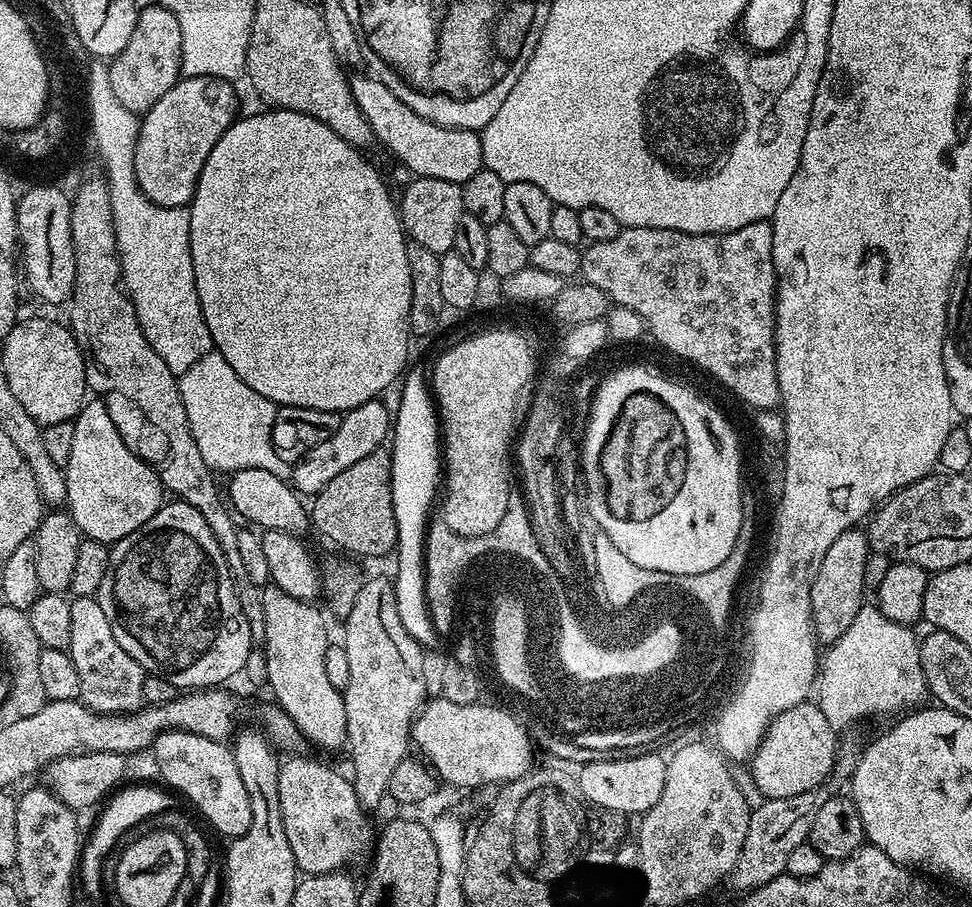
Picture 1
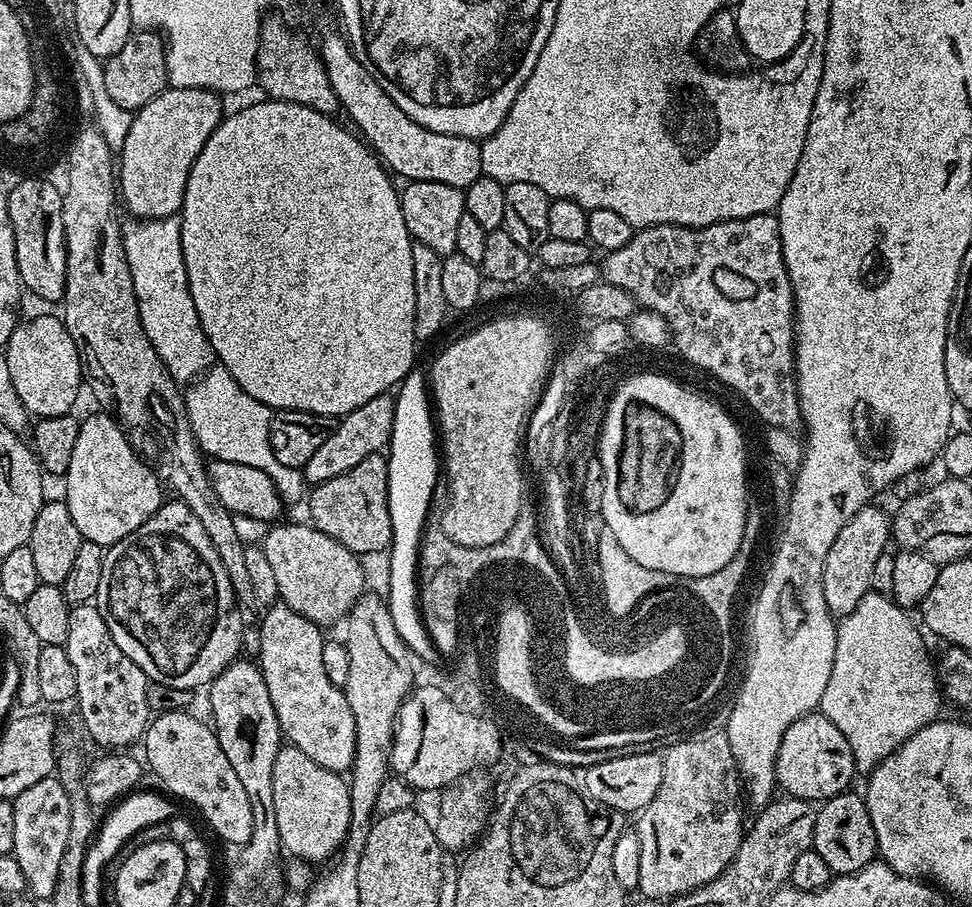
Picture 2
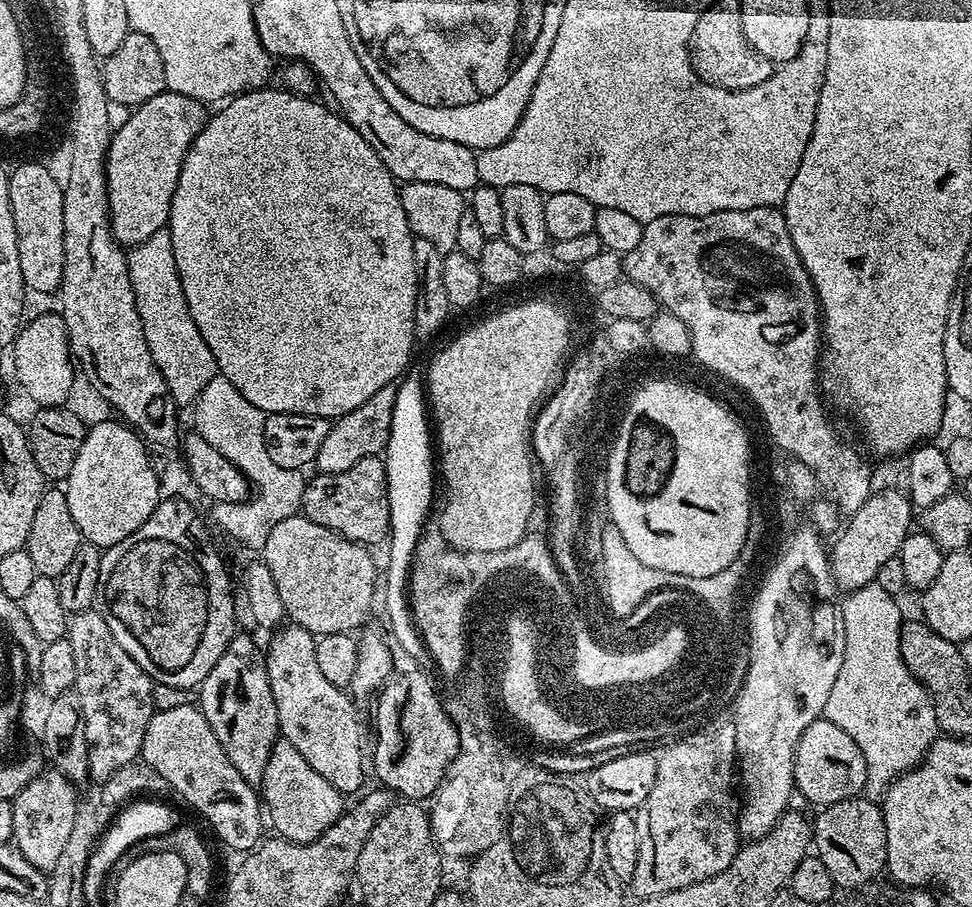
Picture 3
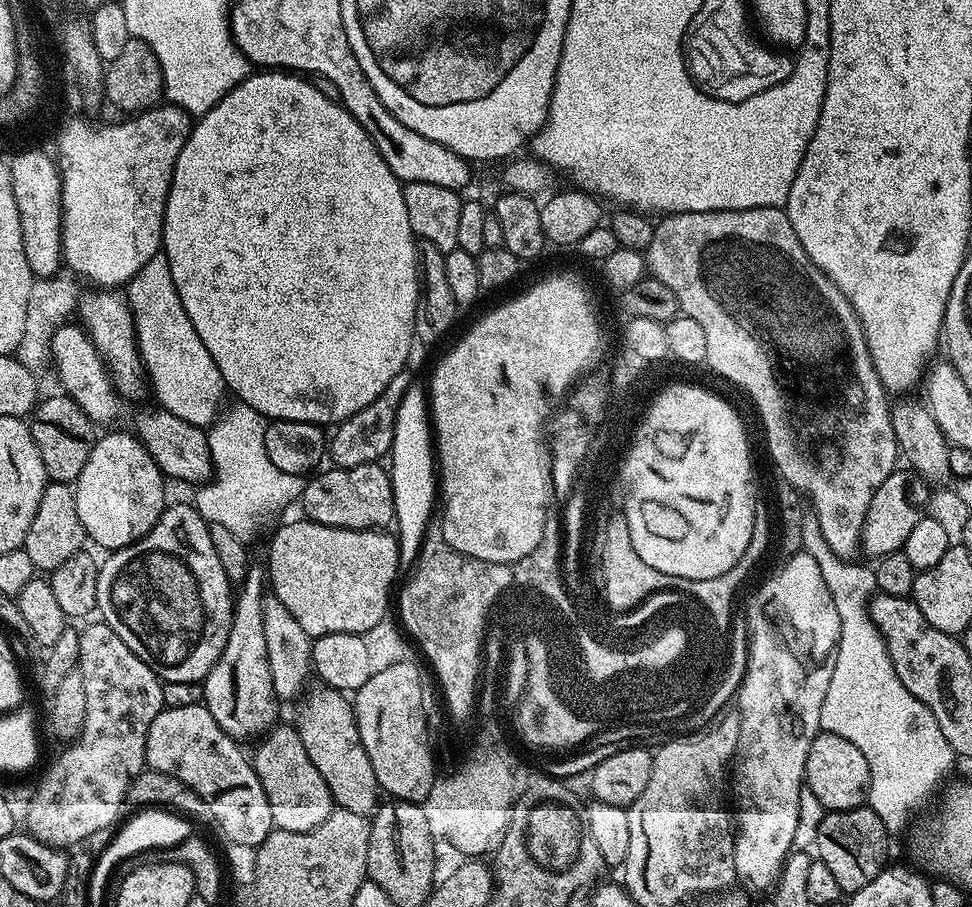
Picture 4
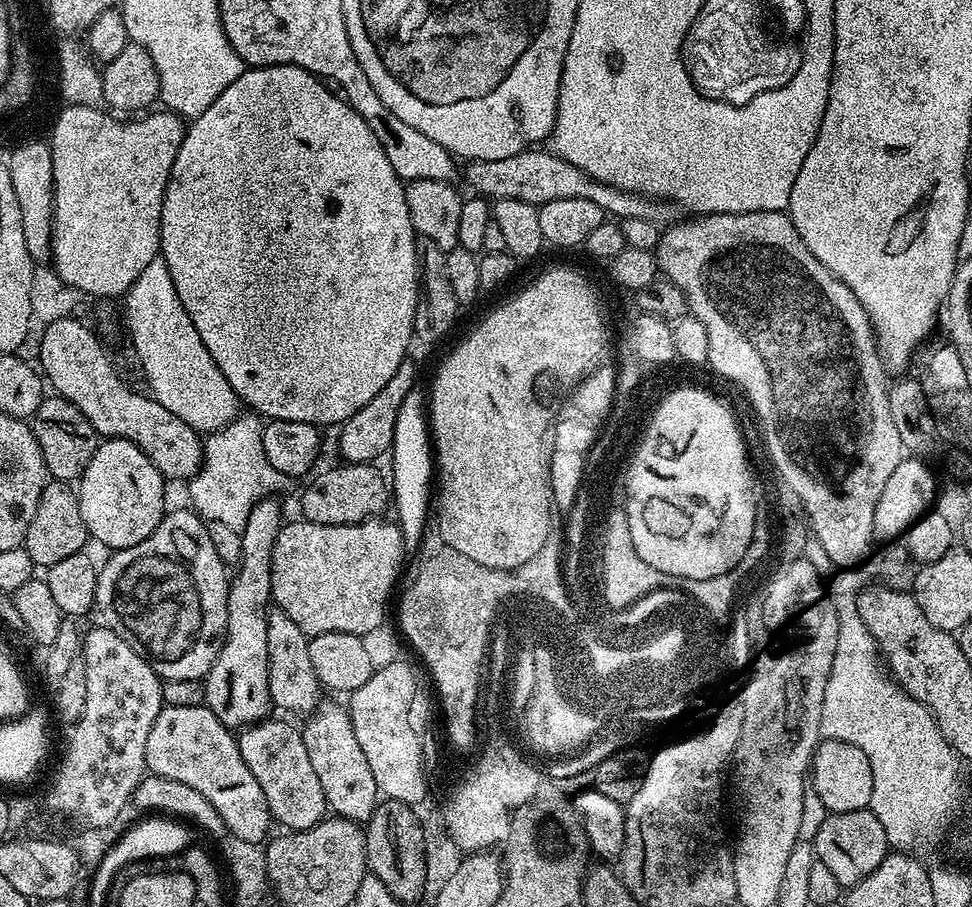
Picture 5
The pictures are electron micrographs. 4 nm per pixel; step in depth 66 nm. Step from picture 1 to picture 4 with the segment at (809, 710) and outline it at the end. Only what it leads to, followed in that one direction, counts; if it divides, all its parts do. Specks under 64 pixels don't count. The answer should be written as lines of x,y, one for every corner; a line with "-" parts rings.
821,731
812,741
812,748
804,766
804,784
812,791
812,796
821,804
821,809
830,812
841,812
861,807
868,795
868,767
862,750
838,734

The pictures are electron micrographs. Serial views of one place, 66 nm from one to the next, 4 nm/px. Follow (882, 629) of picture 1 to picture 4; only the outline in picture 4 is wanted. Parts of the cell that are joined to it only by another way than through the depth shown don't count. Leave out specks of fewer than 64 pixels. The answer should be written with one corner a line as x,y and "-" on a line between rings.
808,514
801,519
801,542
803,551
809,552
818,562
818,570
822,570
822,578
834,598
834,606
840,619
840,643
836,645
834,674
830,674
830,686
826,689
826,698
820,711
820,727
830,734
838,734
838,738
846,738
846,742
854,742
858,750
862,750
862,758
866,758
868,767
867,807
882,818
889,833
902,827
908,811
931,790
932,786
947,772
954,761
954,753
946,738
942,738
942,730
938,730
938,718
930,714
930,710
921,700
914,698
906,686
898,678
894,666
890,662
888,647
884,644
884,635
879,626
872,620
870,601
877,595
876,574
871,567
859,568
848,563
826,542
826,534
822,534
822,526
815,514

